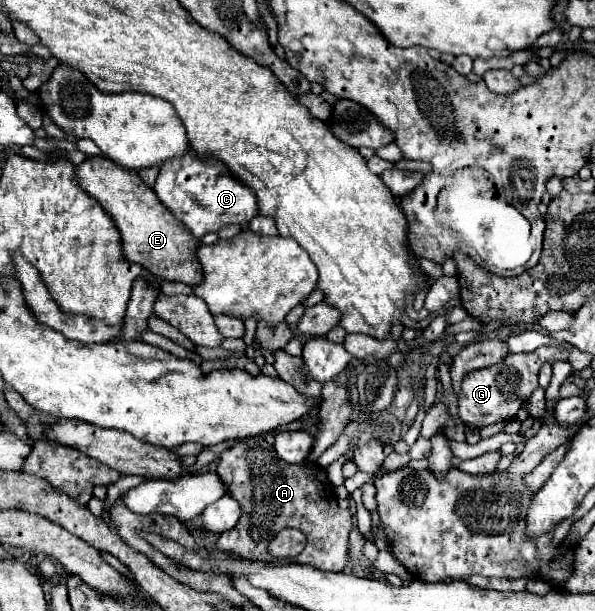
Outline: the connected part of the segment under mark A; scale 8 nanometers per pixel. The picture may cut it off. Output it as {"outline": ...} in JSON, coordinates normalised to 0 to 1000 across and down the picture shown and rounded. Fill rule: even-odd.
{"outline":[[[442,717],[402,720],[392,733],[371,740],[365,776],[382,795],[382,805],[405,825],[405,848],[395,864],[375,871],[365,894],[378,903],[395,903],[418,917],[459,923],[449,907],[452,887],[472,864],[499,864],[516,877],[513,923],[546,933],[576,936],[587,923],[587,874],[597,864],[590,835],[566,828],[560,795],[539,782],[543,766],[533,756],[482,759],[466,750],[455,727]]]}

